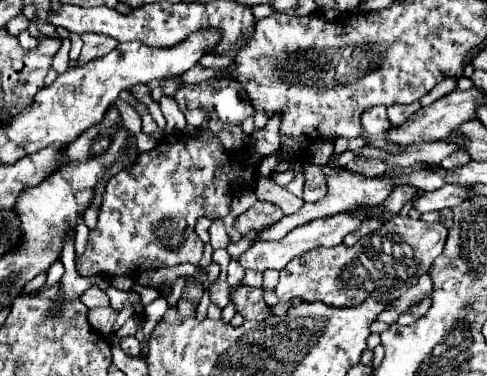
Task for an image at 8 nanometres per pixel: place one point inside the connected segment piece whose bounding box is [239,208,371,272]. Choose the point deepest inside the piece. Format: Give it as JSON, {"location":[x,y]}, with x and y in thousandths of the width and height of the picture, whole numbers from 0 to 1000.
{"location":[678,614]}

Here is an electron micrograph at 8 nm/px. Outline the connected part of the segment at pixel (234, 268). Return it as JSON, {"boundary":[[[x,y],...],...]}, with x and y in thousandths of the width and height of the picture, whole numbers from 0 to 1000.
{"boundary":[[[487,691],[470,697],[470,723],[466,723],[466,750],[470,761],[487,761],[503,734],[503,718],[495,718],[495,707],[487,707]]]}

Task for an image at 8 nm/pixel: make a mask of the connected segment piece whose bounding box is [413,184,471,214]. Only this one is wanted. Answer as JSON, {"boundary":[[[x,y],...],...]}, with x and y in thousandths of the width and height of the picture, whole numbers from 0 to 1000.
{"boundary":[[[910,495],[901,505],[889,511],[873,511],[869,521],[860,521],[856,532],[848,532],[848,559],[873,569],[881,559],[910,559],[910,553],[934,553],[943,537],[951,537],[955,527],[963,527],[967,516],[959,516],[959,500],[951,495]]]}

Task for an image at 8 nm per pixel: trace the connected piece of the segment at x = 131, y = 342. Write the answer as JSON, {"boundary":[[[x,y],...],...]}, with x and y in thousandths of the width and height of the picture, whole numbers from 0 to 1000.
{"boundary":[[[277,894],[248,899],[244,920],[253,926],[253,936],[257,936],[257,941],[265,941],[265,947],[285,947],[285,931],[290,931],[290,920],[285,920],[285,910],[281,910],[281,899],[277,899]]]}

